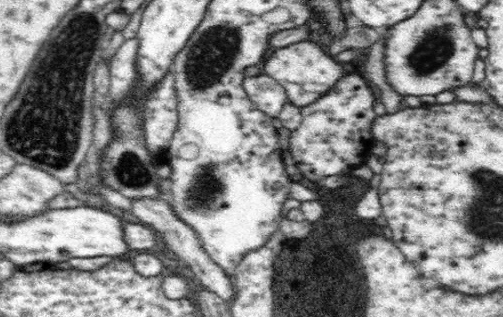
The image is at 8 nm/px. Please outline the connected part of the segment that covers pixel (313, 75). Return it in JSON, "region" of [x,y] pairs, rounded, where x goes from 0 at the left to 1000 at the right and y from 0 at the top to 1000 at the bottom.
{"region":[[[618,123],[539,161],[533,186],[525,186],[525,192],[529,199],[519,205],[519,215],[565,274],[573,322],[596,344],[616,338],[640,312],[684,246],[680,205],[668,199],[660,180],[652,180],[640,161],[640,148],[632,148]]]}

